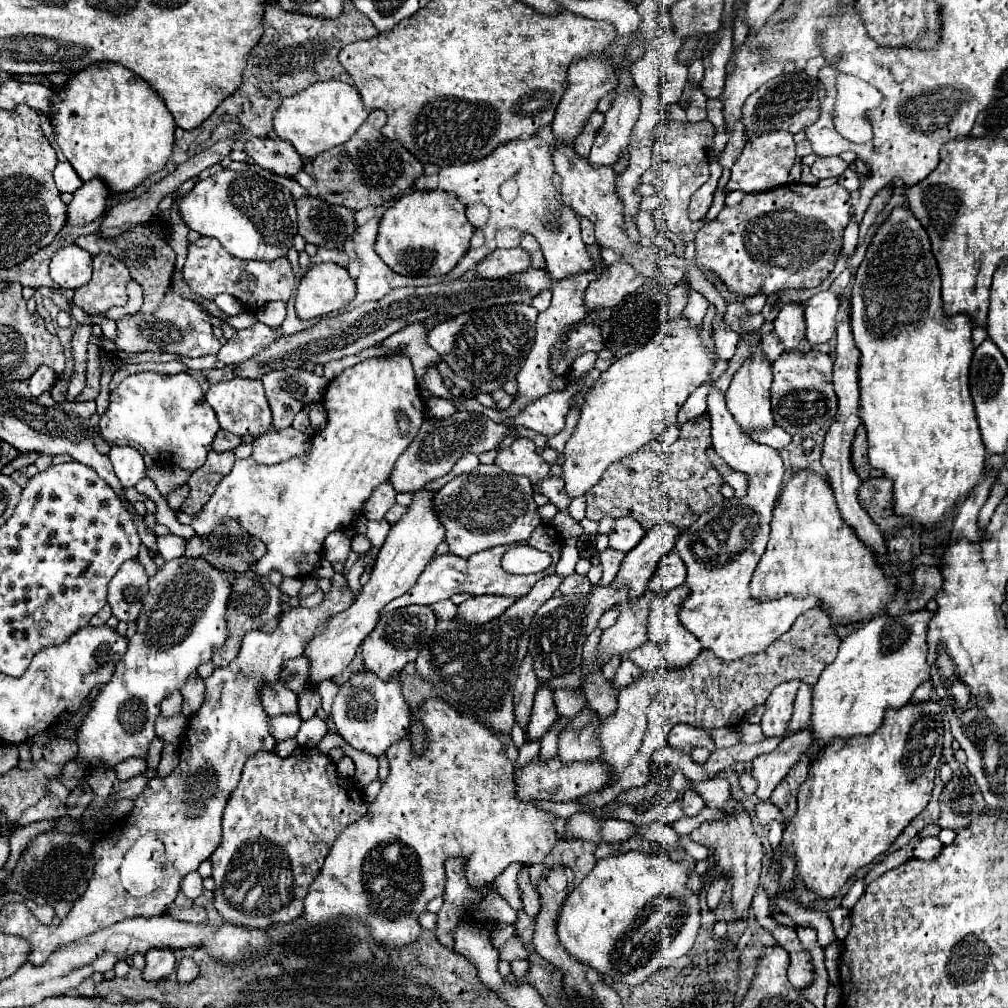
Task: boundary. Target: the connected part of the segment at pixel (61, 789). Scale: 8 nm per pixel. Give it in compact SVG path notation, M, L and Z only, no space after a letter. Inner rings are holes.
M49 778L48 781L47 792L54 794L63 803L66 803L70 791L57 778Z

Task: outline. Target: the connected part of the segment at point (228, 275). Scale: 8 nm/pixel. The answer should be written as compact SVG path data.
M200 236L196 242L188 248L188 258L184 264L184 280L186 284L202 298L214 300L218 294L226 292L232 294L246 312L258 312L264 304L274 300L288 302L292 290L294 290L294 272L288 262L288 258L278 260L240 260L232 256L224 246L220 246L218 240Z

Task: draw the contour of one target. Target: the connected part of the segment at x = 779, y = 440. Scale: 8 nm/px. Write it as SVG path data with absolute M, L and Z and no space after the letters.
M772 426L772 428L762 428L762 430L752 430L752 440L760 442L760 444L768 444L768 446L780 450L780 448L790 444L792 436L786 434L780 426Z

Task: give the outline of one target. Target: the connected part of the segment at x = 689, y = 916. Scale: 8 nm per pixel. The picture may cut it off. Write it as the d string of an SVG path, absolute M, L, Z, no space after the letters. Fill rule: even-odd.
M626 852L626 854L618 854L618 856L610 856L610 858L602 858L596 862L594 870L572 890L572 894L566 898L566 904L562 906L560 918L558 918L558 936L562 946L580 962L586 962L588 966L592 966L594 970L598 970L600 974L612 978L614 982L624 982L624 984L642 984L650 974L654 974L654 970L662 968L662 966L670 966L674 960L678 960L680 956L688 954L690 948L696 942L696 934L700 928L700 898L698 894L694 894L690 888L686 888L688 884L688 868L684 862L674 862L668 856L662 854L640 854L640 852Z

